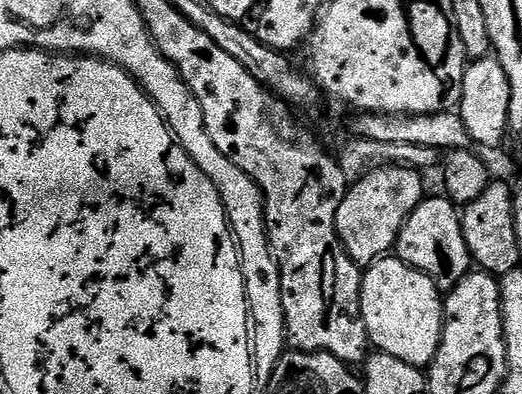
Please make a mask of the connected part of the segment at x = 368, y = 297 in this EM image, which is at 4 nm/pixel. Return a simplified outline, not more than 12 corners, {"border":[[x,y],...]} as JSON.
{"border":[[388,255],[359,302],[378,352],[430,366],[444,303],[432,277]]}

